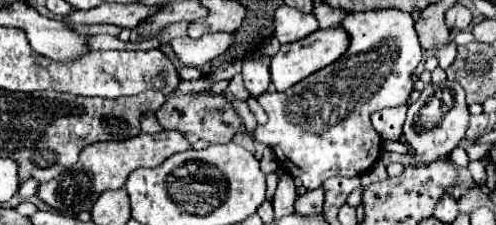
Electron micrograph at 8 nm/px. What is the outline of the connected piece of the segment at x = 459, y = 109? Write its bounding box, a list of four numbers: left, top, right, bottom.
[412,88,468,160]

